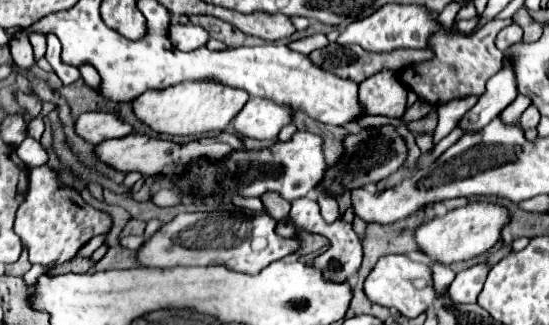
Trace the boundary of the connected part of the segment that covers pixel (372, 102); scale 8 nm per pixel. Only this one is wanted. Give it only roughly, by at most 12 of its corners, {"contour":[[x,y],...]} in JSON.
{"contour":[[383,68],[361,84],[367,114],[401,118],[407,88]]}

